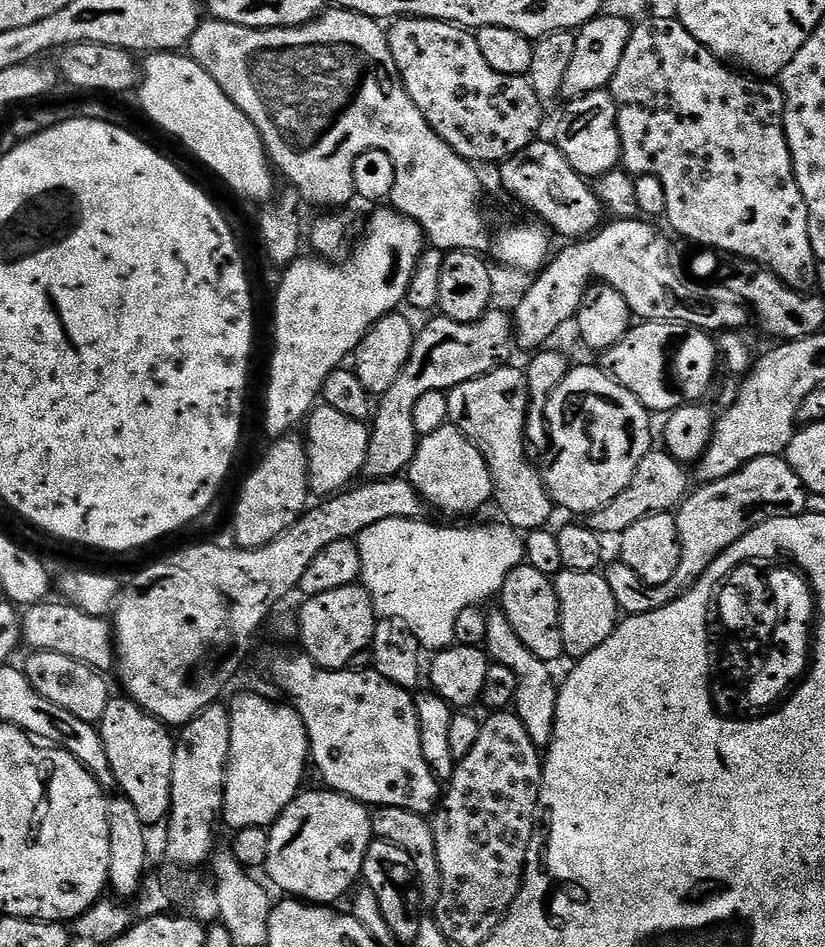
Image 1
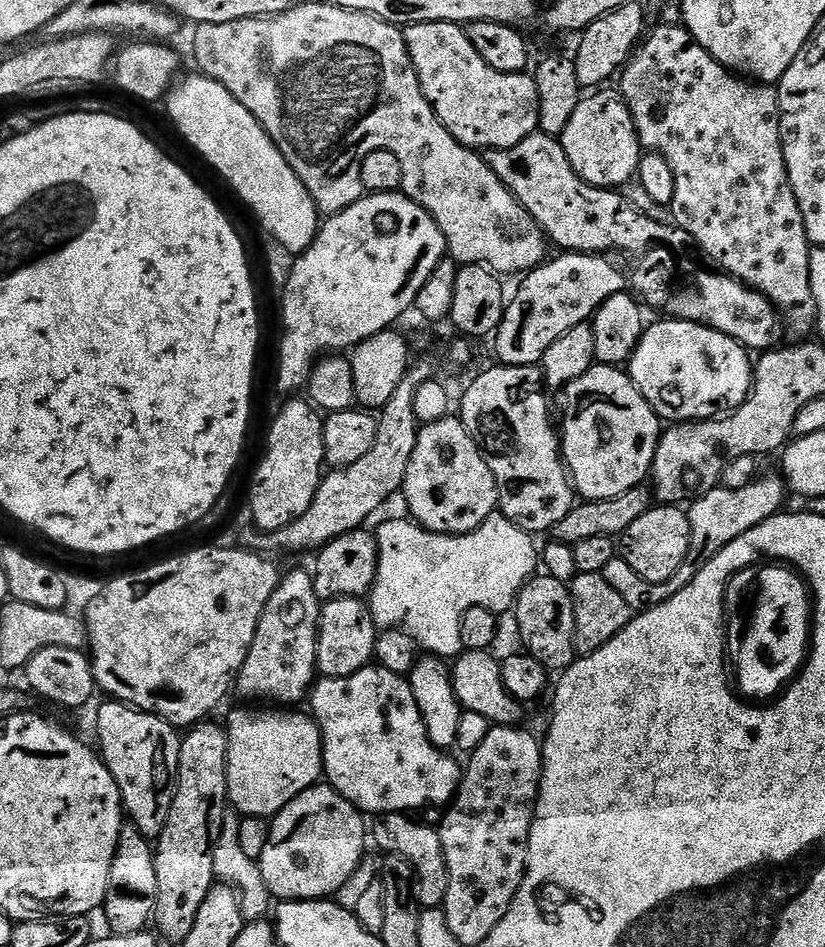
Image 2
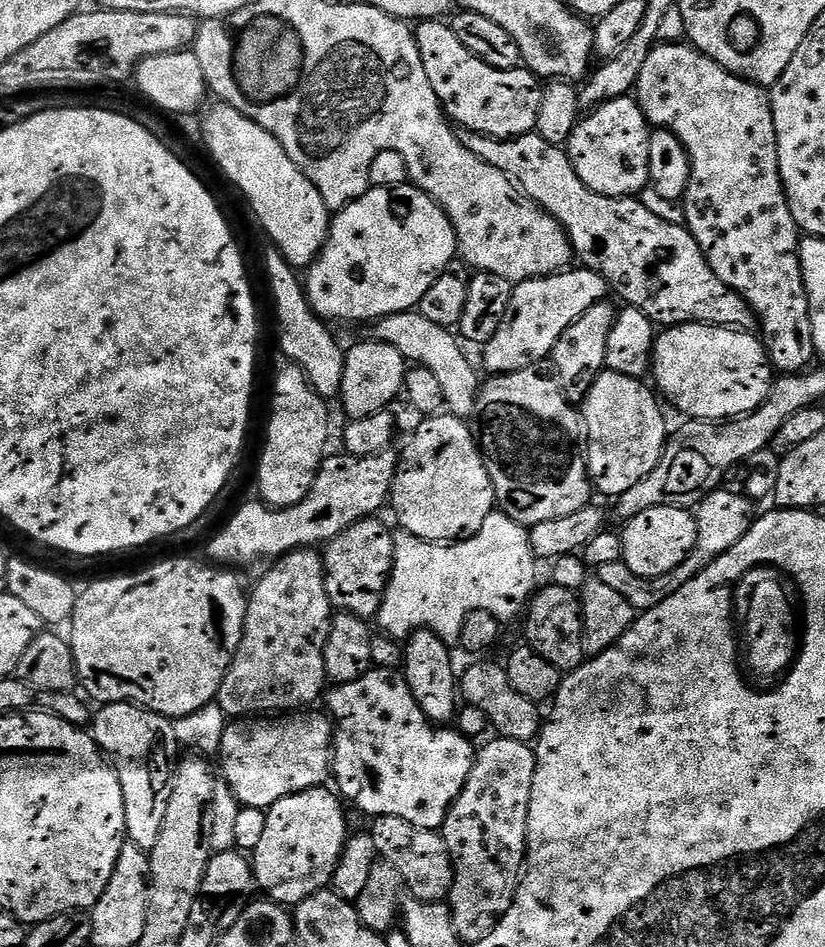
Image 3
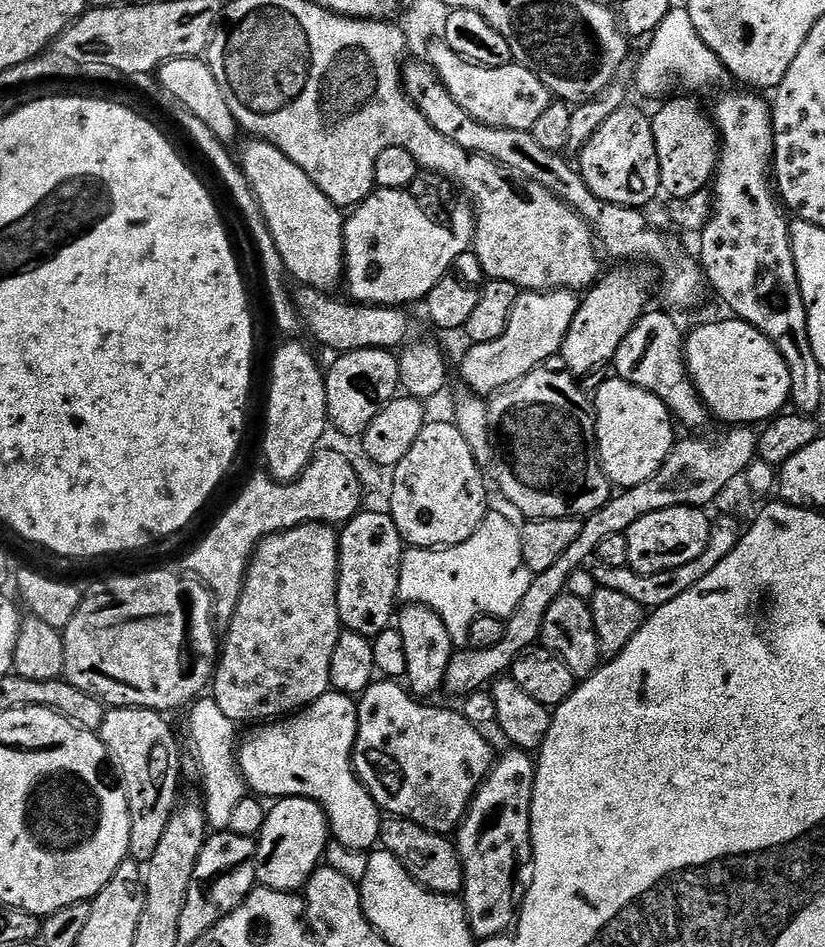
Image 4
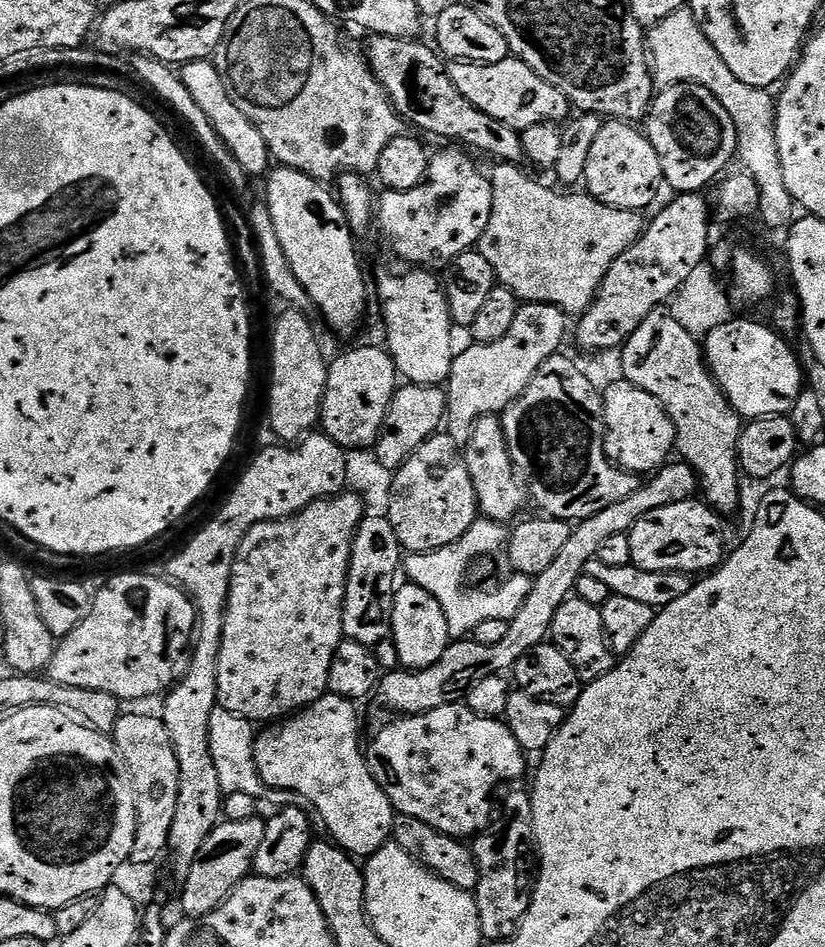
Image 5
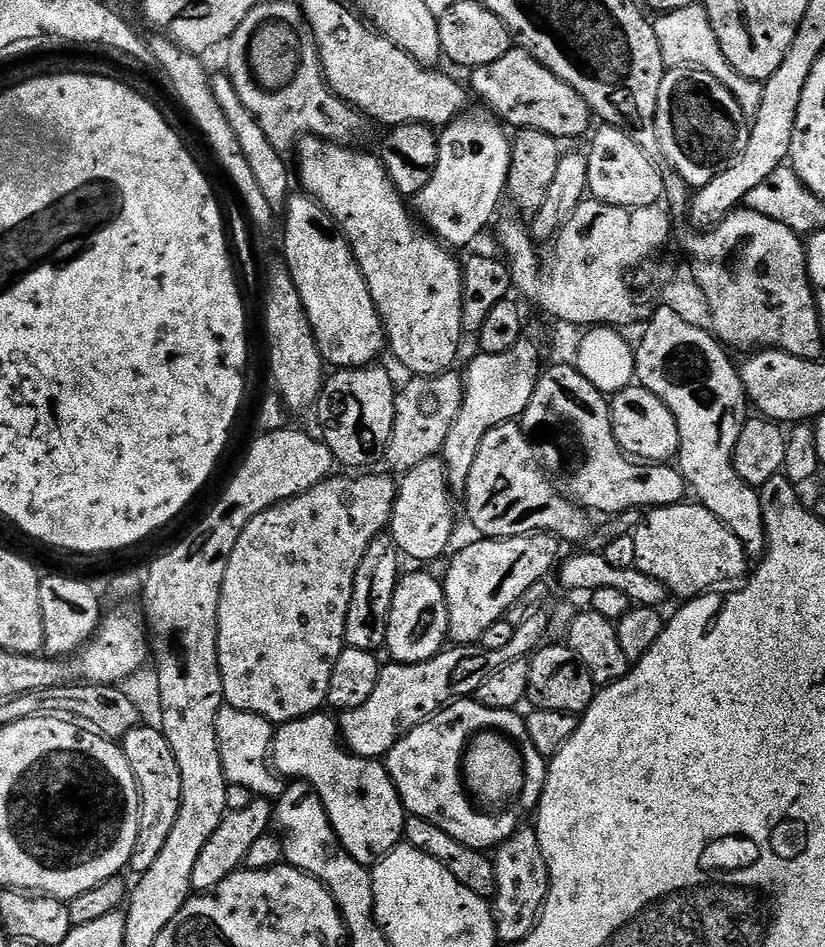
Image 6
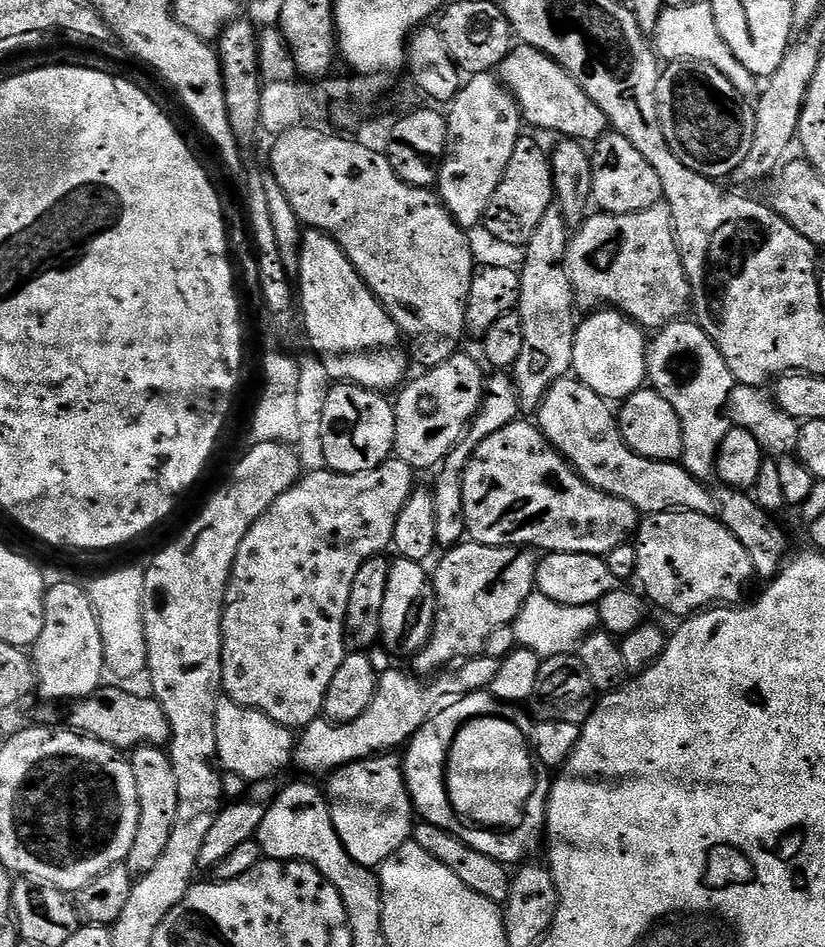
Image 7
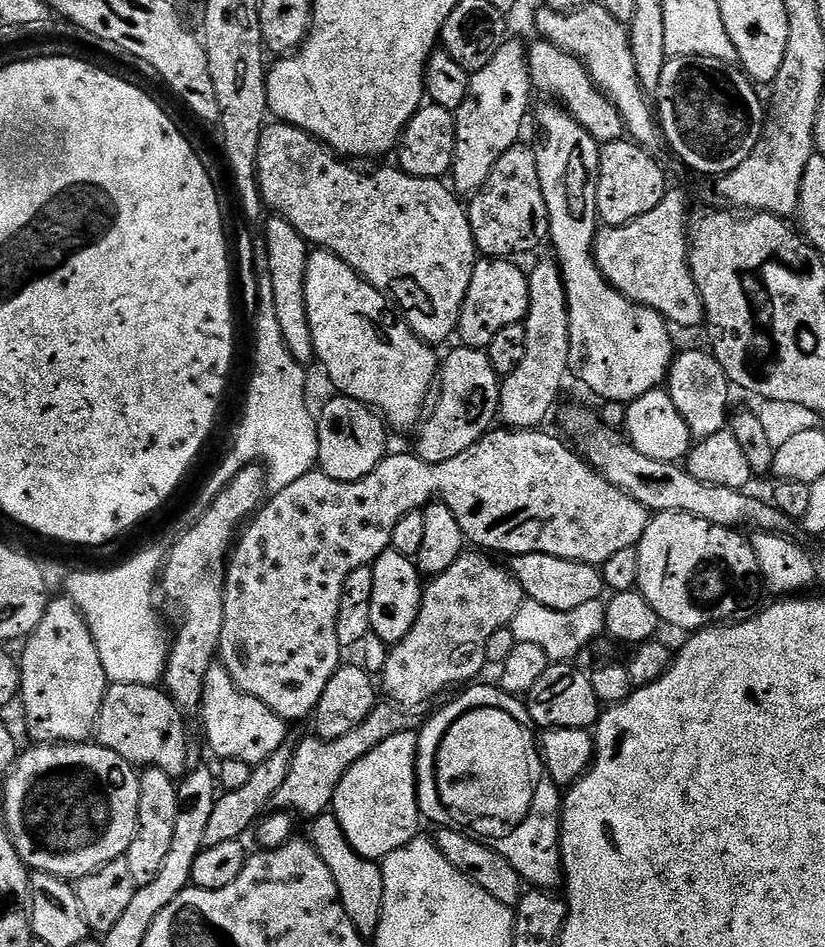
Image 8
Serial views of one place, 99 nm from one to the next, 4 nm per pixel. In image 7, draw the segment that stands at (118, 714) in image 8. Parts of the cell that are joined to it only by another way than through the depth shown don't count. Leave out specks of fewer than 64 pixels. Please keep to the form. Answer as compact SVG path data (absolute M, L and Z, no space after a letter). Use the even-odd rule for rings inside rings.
M101 686L96 689L93 696L87 696L85 700L75 701L68 712L67 727L86 736L93 736L96 740L106 742L117 750L131 750L139 748L141 744L155 744L164 746L168 743L169 726L166 722L166 714L162 706L151 695L135 696L124 688L107 688Z

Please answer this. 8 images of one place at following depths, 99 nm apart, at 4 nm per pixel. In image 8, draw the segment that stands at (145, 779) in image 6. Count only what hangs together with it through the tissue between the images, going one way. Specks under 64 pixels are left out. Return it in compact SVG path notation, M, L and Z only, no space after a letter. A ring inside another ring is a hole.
M146 768L139 773L140 789L138 790L138 822L136 833L130 842L123 860L130 866L130 874L134 877L137 888L154 882L158 870L166 863L166 853L170 850L170 842L174 838L174 821L178 819L180 799L176 793L177 781L164 770Z

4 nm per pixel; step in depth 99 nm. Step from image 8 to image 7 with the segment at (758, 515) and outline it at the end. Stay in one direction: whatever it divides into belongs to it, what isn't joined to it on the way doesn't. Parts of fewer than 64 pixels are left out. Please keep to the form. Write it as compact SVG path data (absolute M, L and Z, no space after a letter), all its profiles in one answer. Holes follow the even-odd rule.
M565 378L554 382L539 408L534 413L535 423L544 434L544 439L571 464L573 470L590 486L630 502L637 512L651 514L654 512L697 512L707 516L716 516L716 497L707 483L700 481L684 468L683 464L670 460L651 460L632 452L628 443L622 438L617 417L610 409L609 401L594 394L579 380Z

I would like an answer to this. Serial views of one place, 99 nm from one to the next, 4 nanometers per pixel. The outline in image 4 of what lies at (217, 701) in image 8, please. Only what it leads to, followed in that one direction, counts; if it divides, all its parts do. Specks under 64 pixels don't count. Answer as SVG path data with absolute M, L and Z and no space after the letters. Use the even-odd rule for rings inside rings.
M201 698L187 709L188 715L188 740L192 743L192 752L196 755L196 764L200 767L200 776L204 779L204 813L208 819L208 827L212 830L227 830L230 826L232 811L238 807L238 802L242 802L244 796L249 795L250 789L244 776L240 772L240 758L238 755L238 725L235 720L226 718L222 714L218 702L211 698Z

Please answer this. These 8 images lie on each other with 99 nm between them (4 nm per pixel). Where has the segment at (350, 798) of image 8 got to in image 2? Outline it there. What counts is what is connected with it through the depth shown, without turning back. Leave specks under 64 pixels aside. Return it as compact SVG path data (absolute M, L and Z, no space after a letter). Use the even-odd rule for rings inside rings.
M244 706L228 716L228 803L241 817L271 818L302 790L321 783L324 743L320 727L307 711L268 706L265 712Z

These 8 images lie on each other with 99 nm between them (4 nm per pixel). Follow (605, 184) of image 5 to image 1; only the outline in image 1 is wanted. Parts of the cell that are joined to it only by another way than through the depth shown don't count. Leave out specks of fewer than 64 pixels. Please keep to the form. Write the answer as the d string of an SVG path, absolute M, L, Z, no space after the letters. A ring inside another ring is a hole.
M607 91L592 92L571 101L567 107L560 120L560 137L555 137L554 140L556 147L562 150L566 162L570 162L578 175L585 178L605 176L607 172L617 171L621 167L622 157L616 101Z

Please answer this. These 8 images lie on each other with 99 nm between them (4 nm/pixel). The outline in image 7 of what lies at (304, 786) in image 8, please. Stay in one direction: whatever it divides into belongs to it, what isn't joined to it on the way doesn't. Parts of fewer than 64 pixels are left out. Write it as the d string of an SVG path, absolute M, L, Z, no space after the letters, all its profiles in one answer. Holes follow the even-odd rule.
M481 654L433 675L429 680L417 678L408 670L399 672L398 669L392 668L389 672L381 671L374 702L370 702L370 706L366 706L366 710L362 710L362 714L358 714L354 722L334 724L331 720L321 718L302 729L296 736L292 764L312 776L324 778L339 768L345 768L347 764L403 749L413 734L449 698L459 698L468 696L471 692L491 689L499 665L500 661Z

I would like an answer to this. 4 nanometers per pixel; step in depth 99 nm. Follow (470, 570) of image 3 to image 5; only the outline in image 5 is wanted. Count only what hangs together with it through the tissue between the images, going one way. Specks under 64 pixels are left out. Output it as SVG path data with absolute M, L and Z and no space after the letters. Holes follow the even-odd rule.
M478 518L470 526L470 530L466 530L462 538L458 538L458 542L450 542L450 546L442 546L433 552L413 552L403 561L403 575L411 583L422 586L422 590L427 590L434 594L434 598L438 598L438 606L442 606L446 614L449 637L467 637L476 629L478 622L486 622L490 618L510 622L518 614L518 610L522 610L522 602L528 600L532 589L531 576L512 574L505 584L500 584L489 592L483 592L480 588L468 588L467 584L468 567L483 556L494 555L499 548L501 551L509 539L509 529L501 521Z

